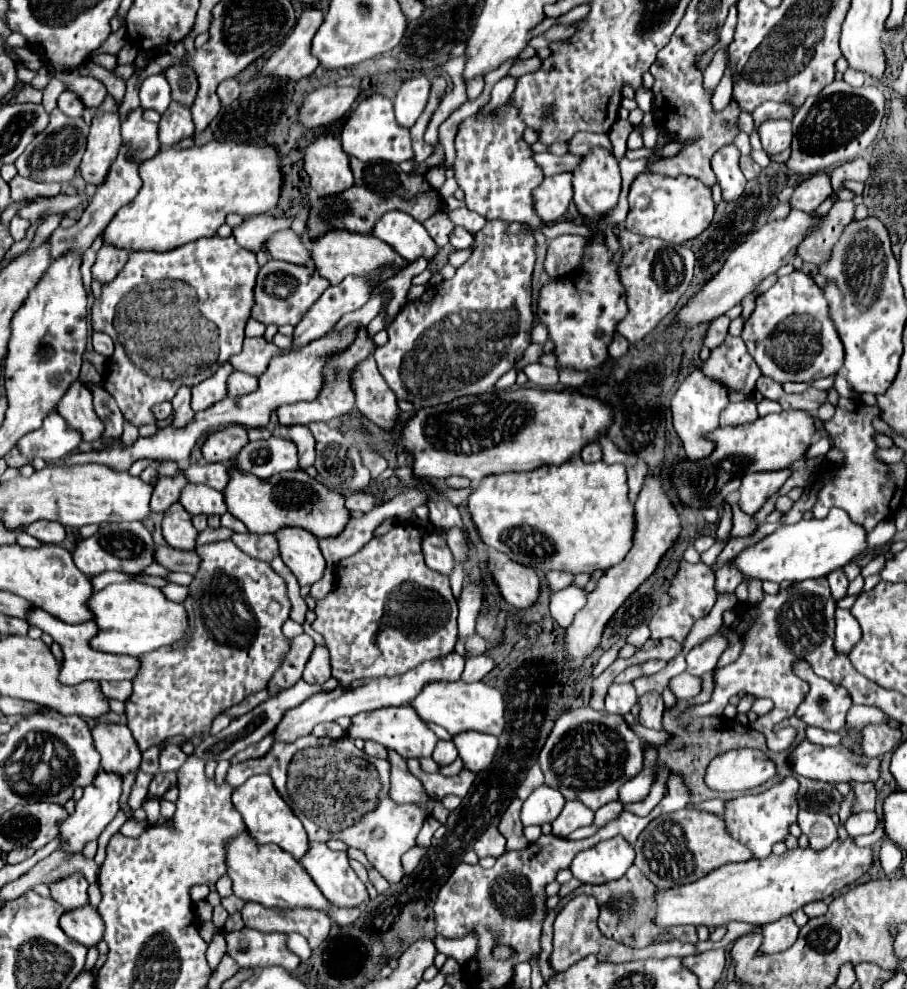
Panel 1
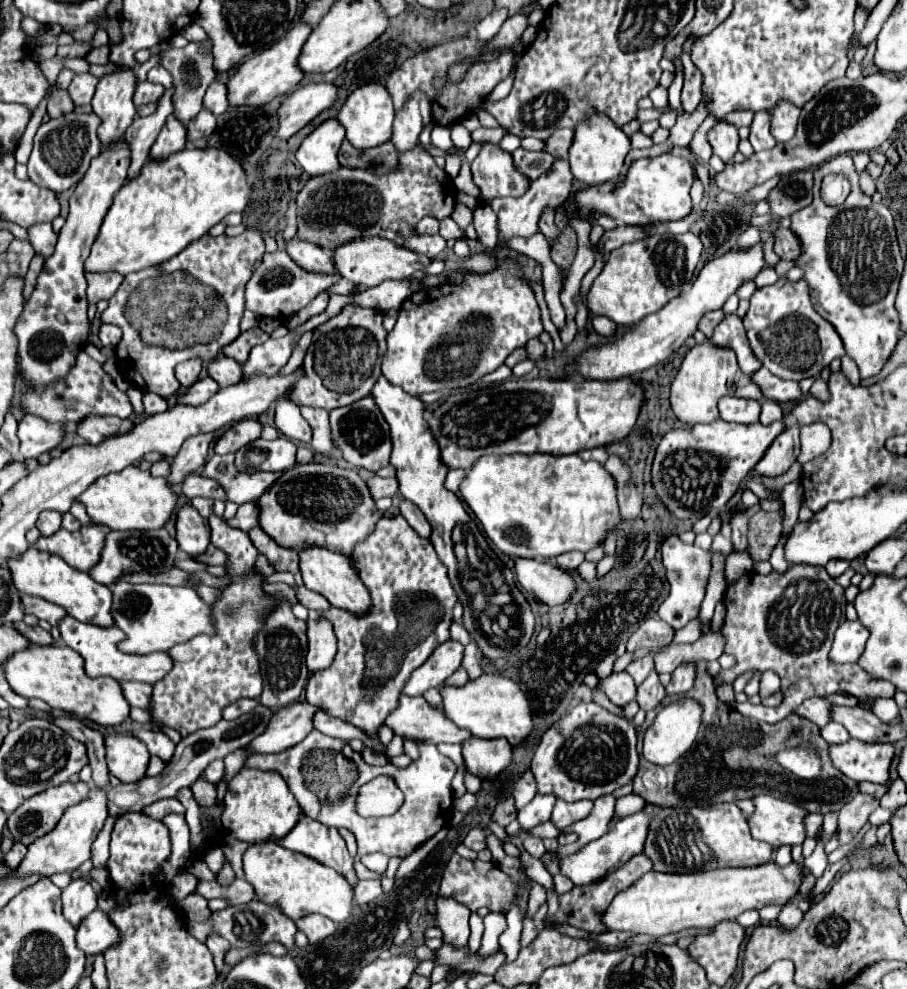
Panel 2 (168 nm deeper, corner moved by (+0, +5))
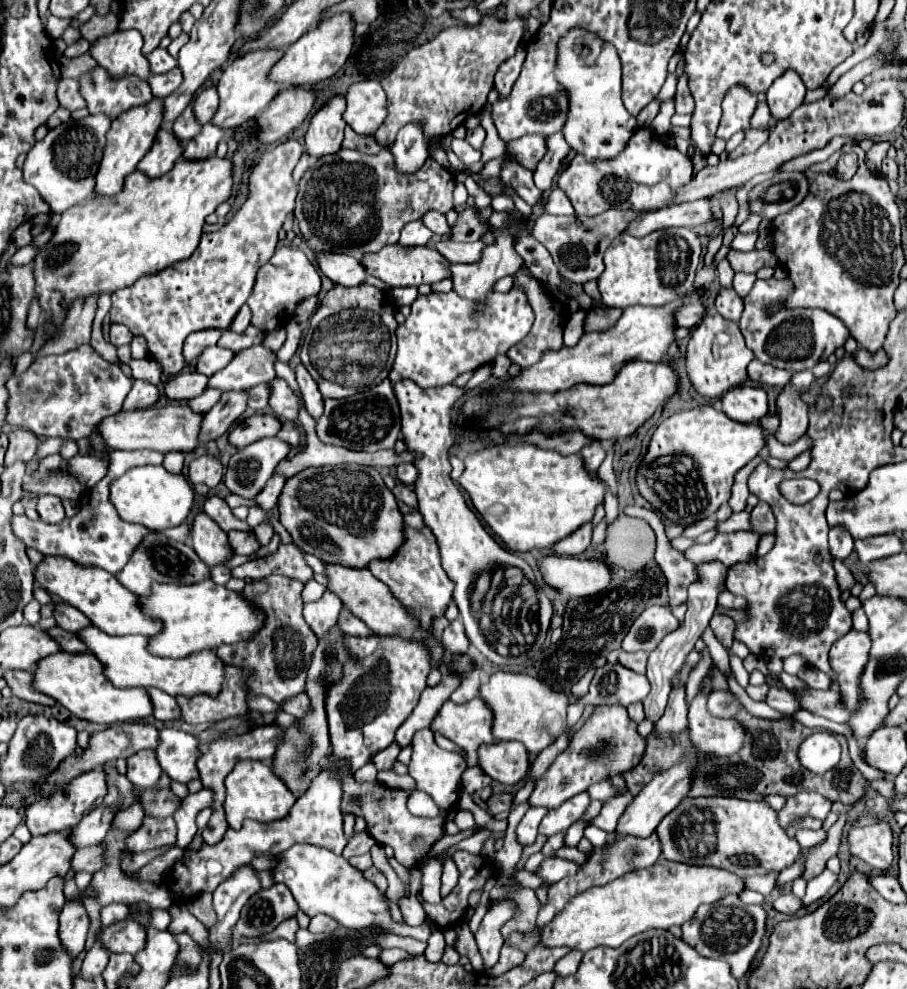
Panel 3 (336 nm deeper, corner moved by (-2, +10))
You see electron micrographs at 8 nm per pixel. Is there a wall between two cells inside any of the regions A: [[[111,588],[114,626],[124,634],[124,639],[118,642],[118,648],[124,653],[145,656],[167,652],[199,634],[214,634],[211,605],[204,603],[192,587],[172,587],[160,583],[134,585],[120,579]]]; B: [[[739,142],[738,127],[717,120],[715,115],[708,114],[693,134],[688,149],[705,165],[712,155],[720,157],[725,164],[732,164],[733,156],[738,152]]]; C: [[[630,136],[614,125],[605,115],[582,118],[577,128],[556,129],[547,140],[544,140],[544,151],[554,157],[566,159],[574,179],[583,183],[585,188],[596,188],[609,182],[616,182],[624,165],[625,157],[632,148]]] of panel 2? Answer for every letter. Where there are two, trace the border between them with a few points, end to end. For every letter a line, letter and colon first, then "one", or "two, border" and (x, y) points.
A: one
B: two, border (718, 120), (707, 134), (712, 154)
C: two, border (574, 129), (572, 142), (566, 158)

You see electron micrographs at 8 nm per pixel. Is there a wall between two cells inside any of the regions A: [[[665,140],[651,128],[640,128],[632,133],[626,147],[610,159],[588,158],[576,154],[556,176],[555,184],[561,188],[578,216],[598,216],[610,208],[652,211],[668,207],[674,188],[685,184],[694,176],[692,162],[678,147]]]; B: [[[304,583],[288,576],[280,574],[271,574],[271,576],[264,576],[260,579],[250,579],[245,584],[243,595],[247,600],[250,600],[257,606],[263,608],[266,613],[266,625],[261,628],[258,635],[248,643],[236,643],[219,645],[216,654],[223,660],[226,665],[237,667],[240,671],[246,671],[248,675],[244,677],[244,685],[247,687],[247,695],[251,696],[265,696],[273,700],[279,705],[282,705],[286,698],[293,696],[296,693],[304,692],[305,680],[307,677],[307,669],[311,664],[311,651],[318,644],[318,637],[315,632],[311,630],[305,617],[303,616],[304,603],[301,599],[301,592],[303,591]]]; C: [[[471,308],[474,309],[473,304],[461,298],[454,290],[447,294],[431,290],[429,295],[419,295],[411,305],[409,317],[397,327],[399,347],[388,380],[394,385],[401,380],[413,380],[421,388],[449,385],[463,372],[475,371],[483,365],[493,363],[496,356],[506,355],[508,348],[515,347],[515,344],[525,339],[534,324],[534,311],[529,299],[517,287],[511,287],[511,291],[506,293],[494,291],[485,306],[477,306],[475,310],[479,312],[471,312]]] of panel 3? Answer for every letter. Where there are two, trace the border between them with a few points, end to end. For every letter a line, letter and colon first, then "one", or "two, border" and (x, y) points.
A: one
B: one
C: one

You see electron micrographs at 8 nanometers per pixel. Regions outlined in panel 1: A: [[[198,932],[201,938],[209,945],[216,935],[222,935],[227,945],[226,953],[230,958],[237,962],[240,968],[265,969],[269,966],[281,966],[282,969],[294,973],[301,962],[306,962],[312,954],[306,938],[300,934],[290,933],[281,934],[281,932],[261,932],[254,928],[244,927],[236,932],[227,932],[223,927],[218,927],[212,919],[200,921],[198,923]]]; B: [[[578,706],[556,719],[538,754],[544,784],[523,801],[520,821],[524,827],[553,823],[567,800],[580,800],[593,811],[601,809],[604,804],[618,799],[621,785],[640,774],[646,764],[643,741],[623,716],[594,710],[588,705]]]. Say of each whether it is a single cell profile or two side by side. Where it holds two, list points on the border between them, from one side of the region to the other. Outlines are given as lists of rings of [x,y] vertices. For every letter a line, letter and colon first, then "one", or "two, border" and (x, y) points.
A: two, border (288, 935), (286, 944), (301, 961)
B: two, border (544, 783), (556, 789), (566, 800)

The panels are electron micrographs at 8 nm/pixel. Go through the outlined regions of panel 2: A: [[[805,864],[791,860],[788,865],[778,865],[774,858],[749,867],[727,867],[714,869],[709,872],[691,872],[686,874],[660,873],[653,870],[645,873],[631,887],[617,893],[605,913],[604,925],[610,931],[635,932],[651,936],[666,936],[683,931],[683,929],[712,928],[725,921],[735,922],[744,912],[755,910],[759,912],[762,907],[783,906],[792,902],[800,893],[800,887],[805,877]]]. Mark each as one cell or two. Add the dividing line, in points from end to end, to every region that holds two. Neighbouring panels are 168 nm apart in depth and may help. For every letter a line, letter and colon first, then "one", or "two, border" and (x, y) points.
A: one

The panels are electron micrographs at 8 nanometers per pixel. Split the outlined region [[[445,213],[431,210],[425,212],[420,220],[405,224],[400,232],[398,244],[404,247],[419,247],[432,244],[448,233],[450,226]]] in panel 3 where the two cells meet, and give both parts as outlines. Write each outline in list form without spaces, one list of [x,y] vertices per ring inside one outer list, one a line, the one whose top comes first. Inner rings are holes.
[[[431,210],[423,214],[420,222],[423,222],[424,227],[427,227],[428,231],[433,232],[435,240],[440,240],[446,236],[448,229],[450,229],[445,218],[445,213]]]
[[[420,220],[405,224],[400,232],[398,244],[404,247],[419,247],[432,244],[434,234]]]

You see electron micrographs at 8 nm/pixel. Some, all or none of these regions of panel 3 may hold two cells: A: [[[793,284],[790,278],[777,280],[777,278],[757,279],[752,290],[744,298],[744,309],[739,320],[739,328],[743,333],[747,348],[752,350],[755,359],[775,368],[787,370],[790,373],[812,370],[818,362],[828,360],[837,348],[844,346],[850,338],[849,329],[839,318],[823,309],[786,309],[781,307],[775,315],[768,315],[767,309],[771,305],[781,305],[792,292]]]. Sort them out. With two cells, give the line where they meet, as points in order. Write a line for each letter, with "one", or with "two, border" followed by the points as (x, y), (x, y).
A: one

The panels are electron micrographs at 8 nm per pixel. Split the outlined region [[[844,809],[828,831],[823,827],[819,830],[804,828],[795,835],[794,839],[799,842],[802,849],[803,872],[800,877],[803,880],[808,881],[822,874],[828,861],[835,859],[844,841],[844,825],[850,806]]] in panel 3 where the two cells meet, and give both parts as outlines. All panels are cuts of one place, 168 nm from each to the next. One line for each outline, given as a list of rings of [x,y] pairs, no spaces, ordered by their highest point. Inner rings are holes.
[[[850,806],[844,809],[839,815],[837,822],[827,831],[825,842],[821,842],[821,844],[817,844],[813,848],[802,850],[803,872],[800,877],[803,880],[808,881],[822,874],[828,861],[835,859],[838,849],[840,849],[840,845],[844,841],[844,825]]]
[[[823,827],[819,830],[807,830],[807,828],[804,828],[797,832],[794,839],[799,842],[802,850],[807,850],[817,844],[821,844],[821,842],[825,842],[827,839],[827,831]]]

